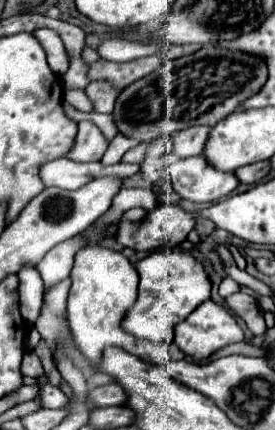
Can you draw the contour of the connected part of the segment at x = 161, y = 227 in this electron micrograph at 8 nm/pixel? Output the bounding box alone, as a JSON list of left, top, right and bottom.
[115,204,195,250]

